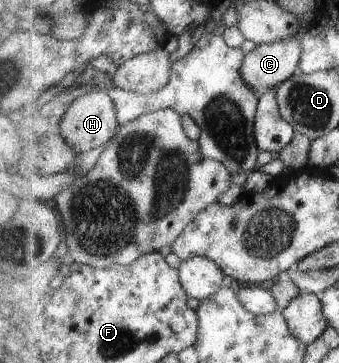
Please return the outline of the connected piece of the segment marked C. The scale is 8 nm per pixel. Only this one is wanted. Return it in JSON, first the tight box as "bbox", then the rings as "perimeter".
{"bbox":[244,33,302,98],"perimeter":[[[302,33],[276,44],[257,44],[244,58],[244,81],[261,98],[294,75],[302,55]]]}

